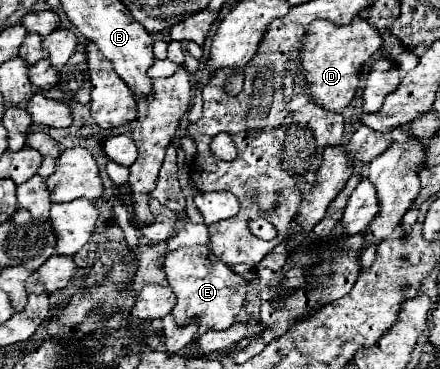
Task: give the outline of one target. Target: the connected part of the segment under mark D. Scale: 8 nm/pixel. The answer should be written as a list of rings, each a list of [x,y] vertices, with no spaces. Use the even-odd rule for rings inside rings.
[[[355,17],[349,25],[333,25],[331,21],[315,21],[309,29],[309,39],[303,43],[305,51],[301,53],[303,81],[309,83],[309,93],[317,105],[341,113],[355,91],[359,89],[359,71],[361,65],[371,59],[371,55],[381,47],[383,39],[379,31],[367,23],[363,17]]]

